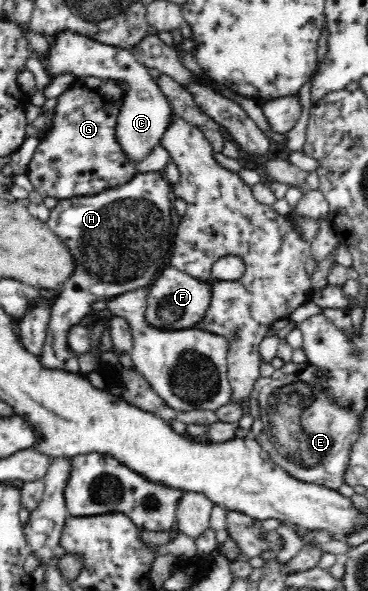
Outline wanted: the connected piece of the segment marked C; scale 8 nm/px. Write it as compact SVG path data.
M60 32L60 35L51 41L50 57L44 61L43 65L48 70L47 73L52 76L51 79L70 73L77 78L94 77L127 83L126 101L116 117L114 133L122 148L122 154L128 158L128 161L134 164L141 162L159 143L164 129L168 127L172 116L175 115L155 79L148 74L145 65L132 51L108 47L74 32Z

